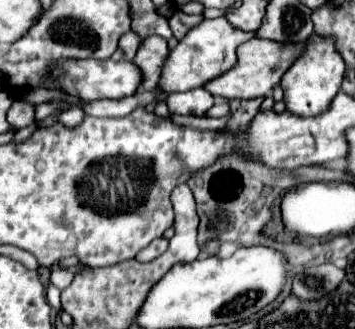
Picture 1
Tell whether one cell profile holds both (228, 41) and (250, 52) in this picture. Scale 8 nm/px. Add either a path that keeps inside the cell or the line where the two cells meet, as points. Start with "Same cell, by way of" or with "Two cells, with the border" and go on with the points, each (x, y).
Two cells, with the border (204, 88), (209, 81), (220, 77), (220, 74), (225, 74), (229, 69), (235, 67), (238, 61), (236, 56), (238, 48), (256, 36)

